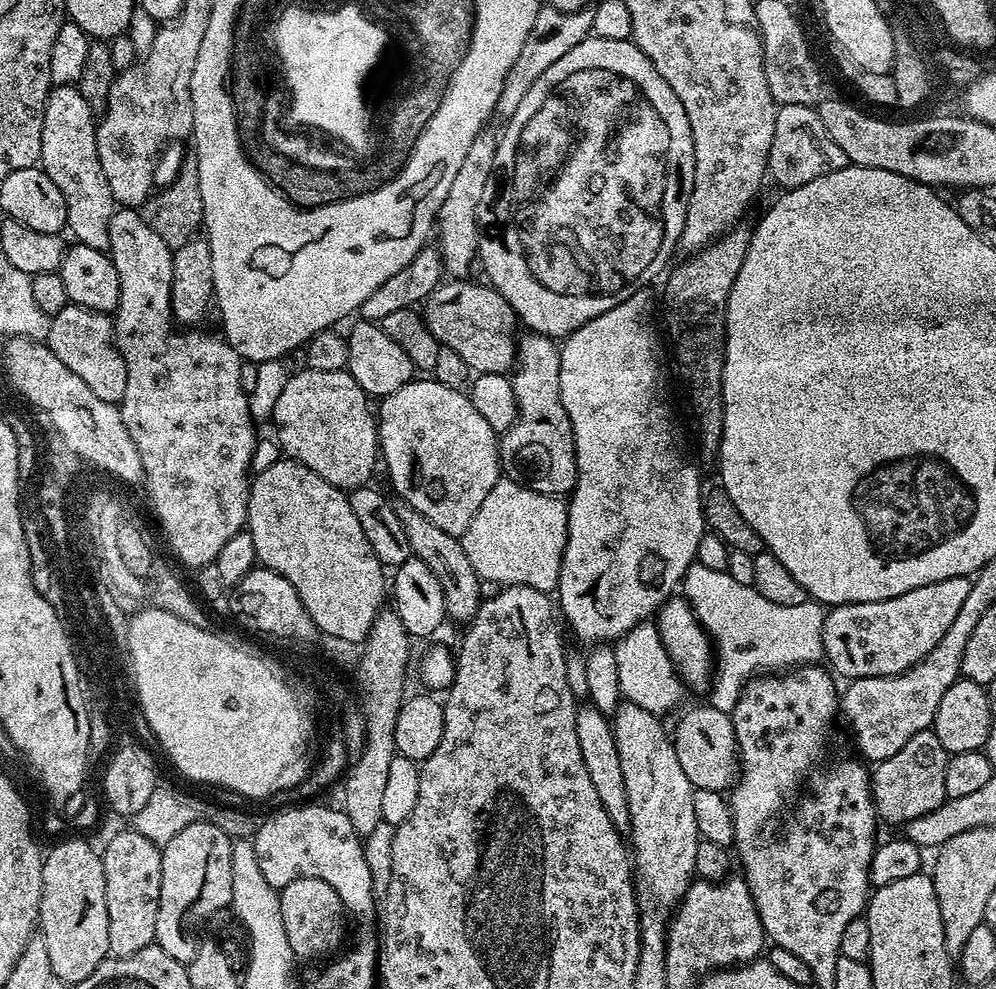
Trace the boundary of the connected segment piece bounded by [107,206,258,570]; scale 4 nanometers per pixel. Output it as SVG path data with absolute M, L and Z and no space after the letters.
M128 206L117 207L116 213L110 218L110 246L107 251L108 255L111 256L114 266L118 270L118 282L120 283L120 301L116 307L114 313L114 339L116 341L116 347L120 350L120 357L124 359L124 365L126 366L126 394L121 398L119 402L120 413L122 414L122 422L126 426L126 430L130 434L130 438L134 442L134 446L138 450L138 458L142 464L142 470L144 475L142 477L142 484L148 487L148 496L152 499L152 508L156 511L156 516L160 519L160 528L164 531L164 536L168 539L170 547L176 551L176 556L184 564L189 564L192 570L199 570L206 564L213 563L218 554L218 550L222 550L222 546L226 546L226 542L230 542L230 538L234 538L234 534L238 534L248 523L248 490L250 487L250 469L252 467L252 452L256 448L258 441L258 433L252 429L254 426L254 419L248 410L248 395L249 393L244 392L242 386L239 385L239 368L242 363L240 355L234 351L233 348L228 344L228 341L224 339L223 335L216 334L211 336L208 332L196 332L200 330L177 330L174 327L174 321L172 319L172 307L170 306L170 286L172 285L172 253L173 249L166 246L166 242L162 242L162 238L158 238L158 234L154 234L154 230L150 230L150 226L144 224L144 219L140 217L139 211L133 210Z

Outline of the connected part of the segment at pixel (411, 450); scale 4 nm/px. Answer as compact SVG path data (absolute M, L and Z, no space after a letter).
M413 378L406 386L394 390L394 394L383 397L378 408L378 452L382 464L388 467L388 480L403 503L426 514L434 526L446 530L446 534L461 537L477 514L486 494L501 479L500 446L498 434L474 410L471 395L461 389L442 386L442 382L431 378Z

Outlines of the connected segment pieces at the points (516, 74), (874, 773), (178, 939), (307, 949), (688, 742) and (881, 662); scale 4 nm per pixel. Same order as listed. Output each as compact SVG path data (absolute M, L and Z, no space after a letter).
M544 6L534 18L534 26L530 26L530 34L526 34L526 42L522 42L522 51L518 53L518 58L514 58L514 66L506 74L506 82L502 86L502 94L498 94L496 103L495 119L506 122L518 110L518 105L522 103L522 98L526 98L526 90L562 58L562 54L570 54L574 46L578 46L582 41L589 39L592 31L594 14L591 7L583 8L577 12L563 12Z
M929 730L914 734L898 754L879 761L871 769L872 801L876 815L888 824L907 826L914 818L938 810L946 799L946 762L949 752L938 742L936 733Z
M208 818L196 820L190 826L178 830L170 842L163 845L162 858L162 894L158 898L158 926L156 927L155 947L166 950L170 958L187 966L194 958L195 950L188 944L192 930L192 908L202 902L202 874L206 874L206 854L210 842L214 840L213 821Z
M298 878L279 889L279 910L287 942L297 958L318 958L334 951L344 938L346 910L337 891L320 878Z
M711 706L692 708L676 724L671 733L672 745L678 754L678 763L693 788L724 792L738 779L740 758L736 750L736 731L729 713Z
M959 576L930 586L918 586L918 590L906 590L906 594L898 594L898 598L829 607L822 626L822 642L831 671L841 672L852 680L905 672L938 645L958 617L958 610L971 589L972 580Z

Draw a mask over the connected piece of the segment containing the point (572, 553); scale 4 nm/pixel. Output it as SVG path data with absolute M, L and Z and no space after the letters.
M641 290L635 292L630 298L626 298L618 306L614 306L610 310L606 310L606 314L602 314L598 318L594 318L590 322L586 322L580 328L577 328L575 332L571 333L563 341L560 348L560 393L562 394L562 406L566 406L566 414L570 418L572 423L572 433L576 439L576 487L572 489L570 493L570 499L567 501L568 506L568 541L565 544L564 557L561 562L561 574L558 587L558 595L560 594L560 600L558 596L558 608L564 616L568 619L568 624L572 627L572 632L581 640L585 646L600 645L605 642L615 642L620 637L626 635L630 629L637 627L641 622L653 615L659 609L660 605L666 603L668 600L673 599L674 593L672 592L681 587L684 582L684 576L688 573L688 567L691 564L696 563L696 551L698 550L698 542L702 542L706 531L706 525L704 522L704 502L702 499L702 487L700 488L700 472L696 469L696 464L692 460L688 460L686 453L680 449L680 440L676 437L676 428L672 425L672 412L668 409L668 404L664 401L664 396L660 393L660 379L664 376L664 368L660 365L660 340L662 344L662 336L656 333L656 328L652 325L652 296L648 293L648 290Z

